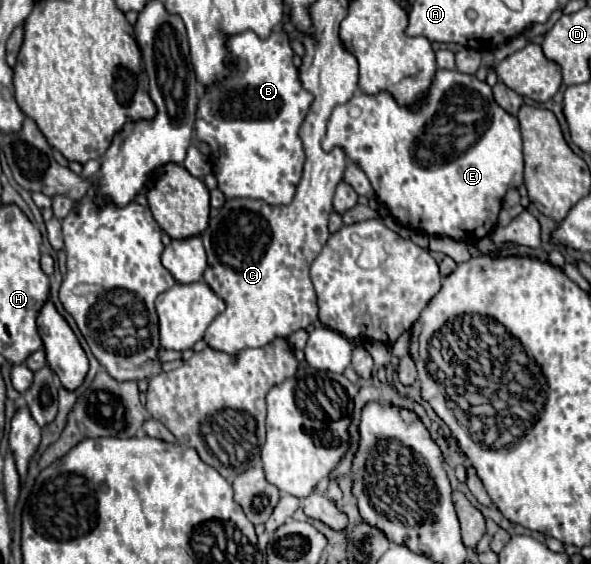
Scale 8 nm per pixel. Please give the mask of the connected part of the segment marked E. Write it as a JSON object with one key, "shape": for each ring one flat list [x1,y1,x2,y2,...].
{"shape":[[436,70,428,92,416,108,400,106,390,92,356,92,352,100,336,106,328,120,328,134,322,140,322,148,330,152,336,146,366,172,382,206,398,224,414,232,428,236,442,234,466,244,478,242,496,228,504,194,508,188,522,184,524,160,518,120,494,102,492,88,486,82,456,70]]}

